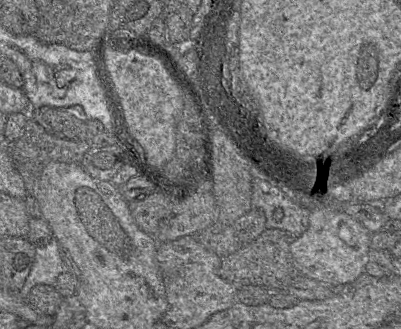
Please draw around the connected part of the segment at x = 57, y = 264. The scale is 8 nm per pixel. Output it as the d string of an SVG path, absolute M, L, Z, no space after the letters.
M53 237L51 241L42 247L35 248L35 258L26 281L17 293L17 295L25 300L36 285L54 286L57 277L67 272L64 264L57 240Z

